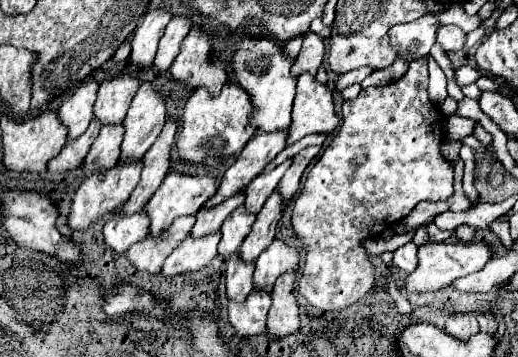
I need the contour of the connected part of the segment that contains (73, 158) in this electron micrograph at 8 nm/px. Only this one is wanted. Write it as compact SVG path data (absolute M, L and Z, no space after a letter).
M93 117L91 119L91 125L87 127L85 135L81 135L81 139L73 139L73 141L67 141L65 147L59 151L59 155L53 157L53 161L49 161L47 169L49 171L67 171L67 169L75 169L83 163L91 143L95 141L97 133L101 129L101 123L97 123L97 119Z

